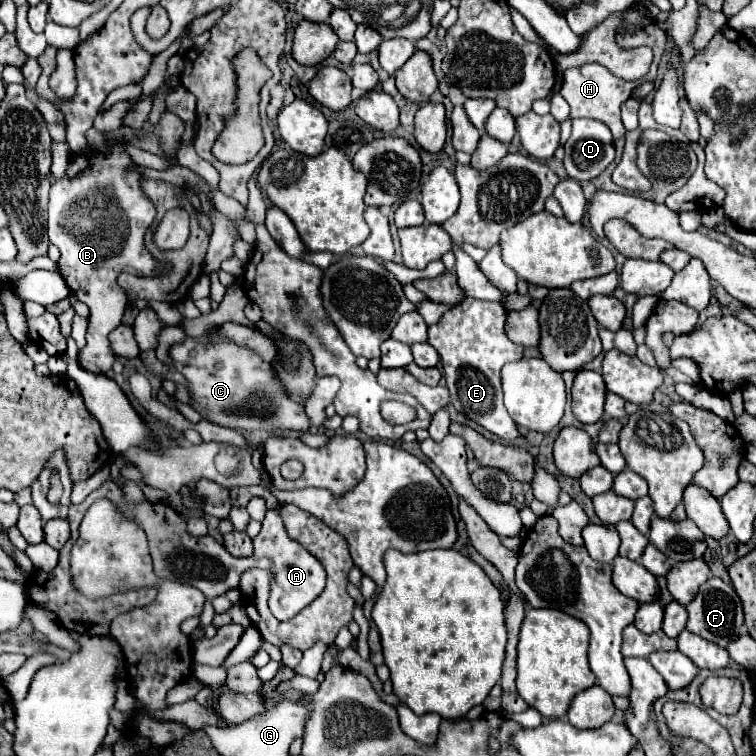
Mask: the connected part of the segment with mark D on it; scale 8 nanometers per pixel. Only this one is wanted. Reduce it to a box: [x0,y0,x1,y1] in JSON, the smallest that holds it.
[565,118,615,180]

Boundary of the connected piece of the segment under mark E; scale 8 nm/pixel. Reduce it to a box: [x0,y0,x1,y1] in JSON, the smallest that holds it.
[427,298,523,442]

